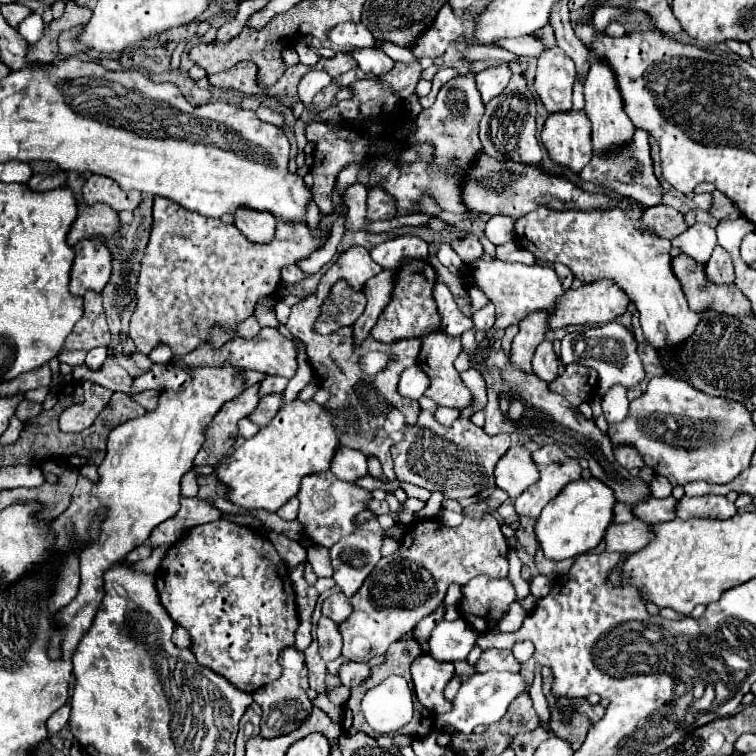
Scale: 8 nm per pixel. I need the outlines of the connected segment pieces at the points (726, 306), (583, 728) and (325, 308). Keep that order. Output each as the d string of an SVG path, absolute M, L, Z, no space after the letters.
M680 254L672 258L672 270L678 282L682 284L682 292L686 294L688 306L694 312L710 314L750 314L750 302L744 298L744 294L734 284L710 284L704 274L704 266L696 264L686 254Z
M550 688L544 690L544 696L550 708L548 726L558 738L566 738L574 746L574 750L578 750L584 742L588 728L604 716L604 708L600 704L592 706L584 698L554 698Z
M338 282L322 304L322 314L316 320L316 332L332 334L340 326L352 326L366 308L366 298L362 292L354 292L346 282Z

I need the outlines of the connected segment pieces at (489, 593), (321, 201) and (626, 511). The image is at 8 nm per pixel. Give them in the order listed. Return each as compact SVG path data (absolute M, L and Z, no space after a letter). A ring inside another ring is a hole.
M472 578L462 586L460 598L460 616L470 622L474 630L492 631L499 620L506 614L508 606L516 600L514 586L508 578Z
M310 124L306 126L306 138L308 142L314 144L314 164L310 168L312 176L314 176L314 202L318 204L322 214L332 214L334 212L334 202L332 202L332 190L334 190L334 182L338 178L338 174L342 172L344 166L348 164L356 164L362 162L366 158L366 150L368 150L368 140L366 138L358 138L358 140L344 140L340 138L336 132L326 130L324 124Z
M616 502L614 506L614 522L625 523L634 519L631 507L621 502Z

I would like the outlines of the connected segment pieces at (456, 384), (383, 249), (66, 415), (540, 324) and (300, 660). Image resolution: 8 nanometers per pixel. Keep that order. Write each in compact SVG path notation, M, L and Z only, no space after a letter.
M426 334L422 336L422 350L418 354L418 366L428 374L430 378L430 386L424 392L424 396L428 396L430 400L434 400L440 406L452 406L463 410L472 399L470 390L463 383L460 373L454 367L454 361L461 353L462 343L460 337L448 336L448 334Z
M402 234L392 240L386 240L370 250L370 256L376 264L386 270L398 270L404 260L426 260L428 244L412 234Z
M85 381L82 386L84 401L70 406L59 417L59 427L63 432L82 432L88 428L94 418L110 404L110 396L114 394L112 390L91 381Z
M546 312L530 314L530 318L518 322L518 328L520 332L512 342L512 362L524 372L532 372L532 356L548 332L548 316Z
M286 648L280 654L280 666L282 666L282 676L276 682L272 682L252 694L254 702L262 708L262 722L260 722L260 728L262 728L260 736L262 738L276 738L276 736L284 736L284 734L294 732L296 728L302 726L302 722L312 712L312 704L306 696L308 670L304 664L304 654L296 648Z

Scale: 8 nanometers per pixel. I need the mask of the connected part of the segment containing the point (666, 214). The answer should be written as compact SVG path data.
M660 204L660 206L652 206L644 210L642 218L638 220L638 228L646 228L652 234L672 240L684 230L688 230L688 224L684 222L684 216L678 210Z

